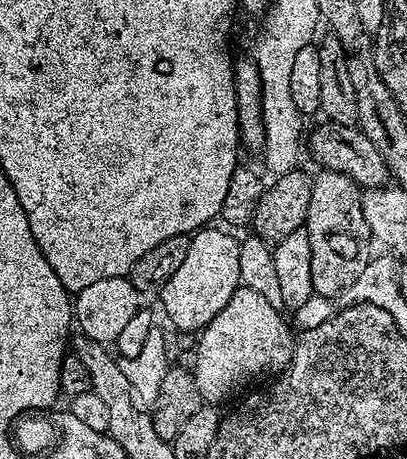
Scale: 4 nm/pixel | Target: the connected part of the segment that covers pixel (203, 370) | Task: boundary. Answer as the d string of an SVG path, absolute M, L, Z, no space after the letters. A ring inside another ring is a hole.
M246 286L235 291L223 310L195 338L197 359L191 363L191 369L202 403L222 404L256 378L268 379L289 367L295 334L291 326L289 331L284 316L278 307L267 304L259 292L251 292Z

